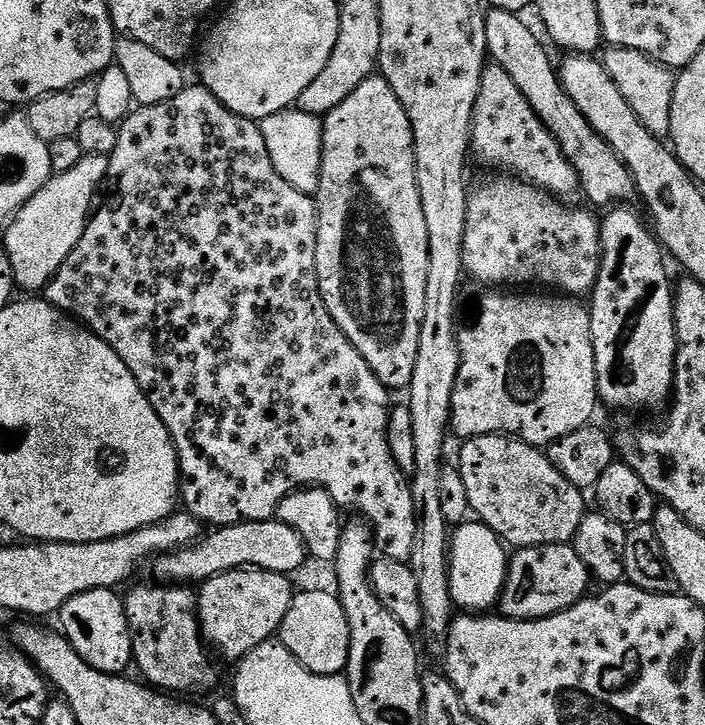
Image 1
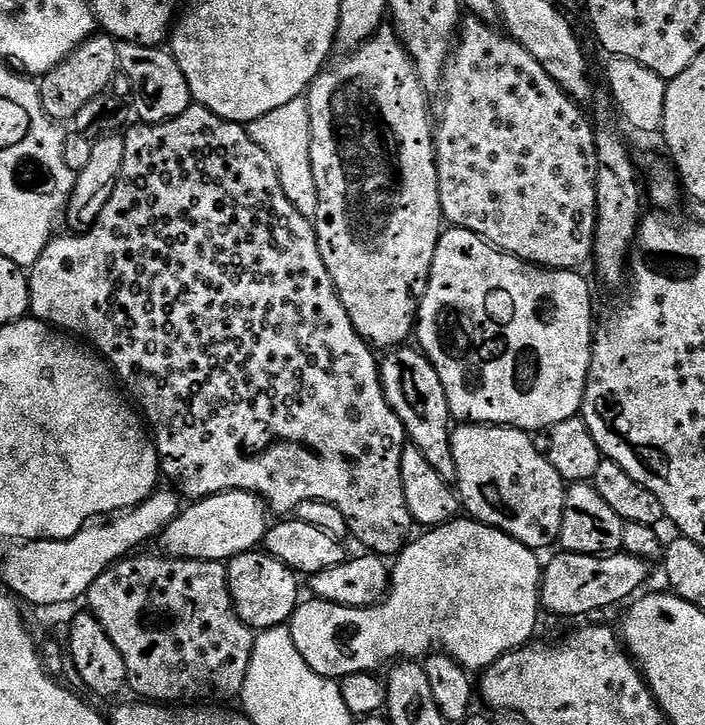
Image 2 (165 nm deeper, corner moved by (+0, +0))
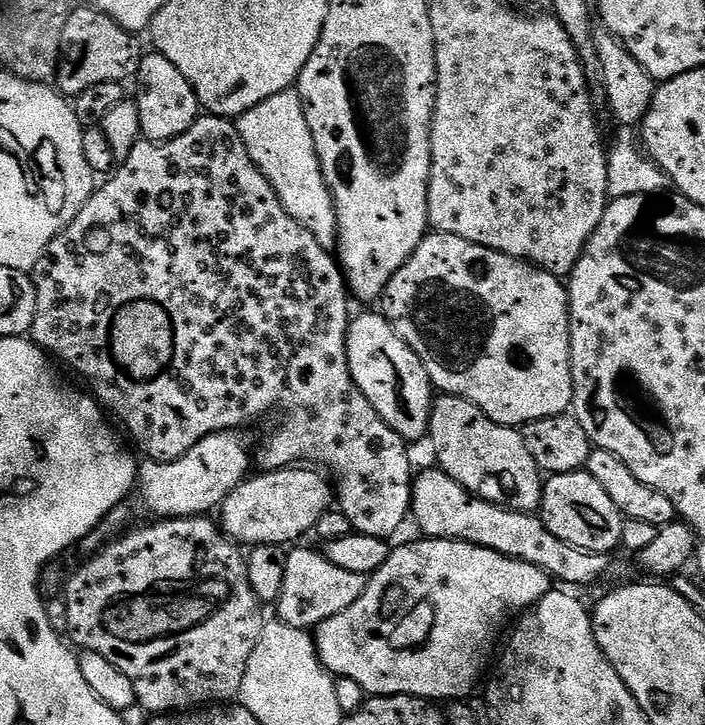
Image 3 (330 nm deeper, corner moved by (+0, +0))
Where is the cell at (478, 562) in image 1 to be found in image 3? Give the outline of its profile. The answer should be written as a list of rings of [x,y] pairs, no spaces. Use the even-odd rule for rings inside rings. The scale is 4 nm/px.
[[[419,539],[401,548],[393,547],[386,562],[365,583],[359,598],[346,610],[316,625],[316,653],[333,677],[358,682],[369,697],[421,696],[433,702],[460,702],[473,695],[472,687],[479,682],[488,659],[489,664],[493,659],[496,639],[508,616],[515,617],[537,604],[547,592],[553,591],[554,581],[538,566],[476,544]]]

